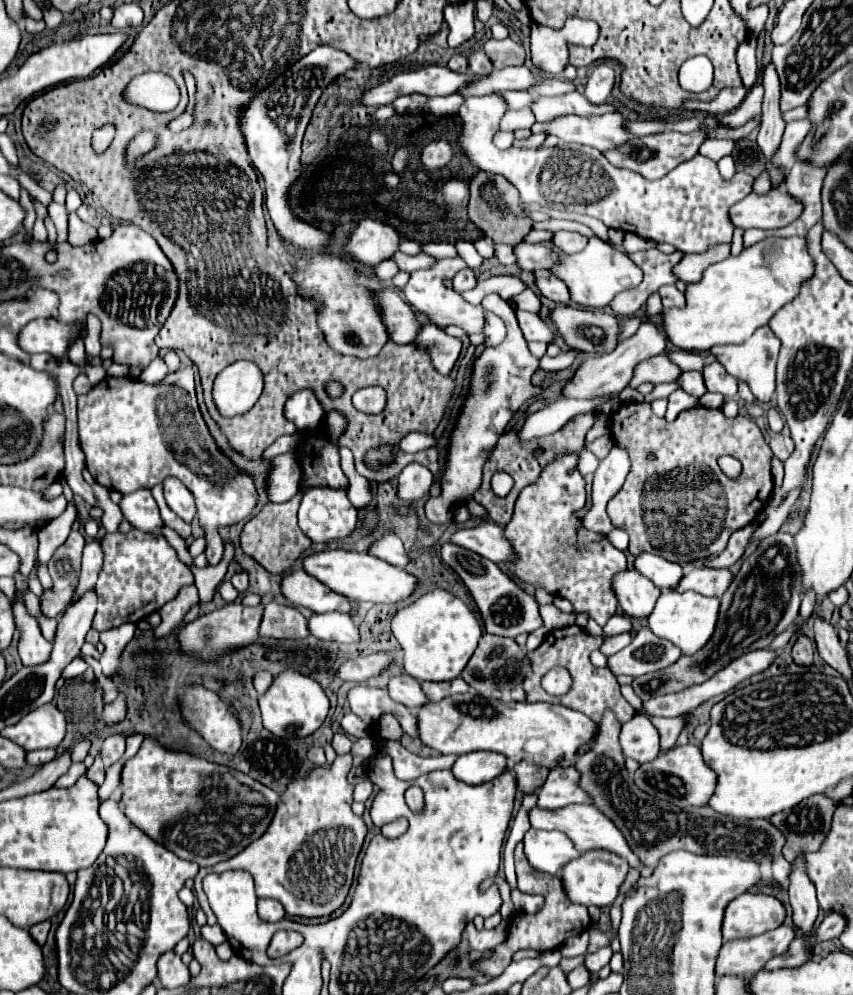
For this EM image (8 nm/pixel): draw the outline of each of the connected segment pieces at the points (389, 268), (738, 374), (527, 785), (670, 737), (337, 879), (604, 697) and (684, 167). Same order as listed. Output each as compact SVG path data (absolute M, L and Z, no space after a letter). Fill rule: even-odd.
M385 260L385 262L381 262L381 264L375 266L375 274L383 282L391 282L397 272L399 272L399 268L397 268L397 264L393 260Z
M765 326L761 330L761 334L753 334L751 340L737 344L737 346L713 346L711 352L713 356L725 366L725 370L735 376L737 380L745 382L749 386L749 390L755 394L755 398L763 404L769 404L773 400L775 394L775 362L777 362L777 354L779 354L781 342L779 338L771 332L769 326Z
M527 762L515 764L515 766L511 768L511 772L515 774L515 778L517 778L517 788L519 788L519 792L523 792L523 794L535 794L535 792L539 792L539 788L543 786L543 782L545 782L545 778L547 778L547 774L549 774L549 770L543 770L543 768L539 768L539 766L531 766L531 764L527 764Z
M647 716L653 726L659 730L659 736L661 736L661 750L669 750L675 746L677 742L677 736L679 736L679 716L677 718L663 718L663 717L653 717Z
M373 738L355 740L351 752L337 756L331 766L313 768L307 778L291 782L291 786L287 786L283 792L275 818L263 838L255 840L235 858L199 870L195 876L195 894L211 926L217 922L217 918L213 916L213 910L209 908L207 896L201 888L201 880L209 872L247 870L255 878L257 896L279 900L289 916L329 916L343 904L353 880L357 854L367 836L363 818L351 812L353 784L347 782L347 774L353 768L353 756L367 756L375 752L377 748Z
M567 626L567 628L559 628L559 630L553 630L547 634L545 642L531 652L531 662L533 662L533 674L529 678L525 678L523 682L523 688L527 692L527 700L529 702L559 702L563 706L569 706L573 710L579 710L583 714L587 714L591 720L595 722L601 722L601 716L603 716L603 710L605 708L611 708L619 722L627 722L631 716L635 716L635 710L631 708L631 704L621 696L619 692L619 682L617 678L613 676L611 670L599 670L591 664L589 660L589 654L597 648L601 648L605 640L605 634L601 636L589 636L583 628L579 626ZM555 666L563 666L569 670L571 678L573 678L573 684L569 688L569 692L565 696L549 696L543 688L541 688L541 678Z
M499 94L469 96L465 100L465 104L461 106L463 134L459 138L459 144L465 150L467 158L477 168L481 168L485 172L491 170L493 174L507 176L507 180L513 182L513 186L519 190L523 202L539 204L543 208L559 208L559 210L565 210L565 212L587 214L587 216L593 216L593 218L601 220L609 228L617 228L617 230L631 232L631 234L637 234L637 236L643 236L643 238L651 238L655 242L669 242L669 244L677 246L679 252L703 252L711 244L731 242L735 226L729 220L729 208L735 202L743 200L747 194L751 194L753 182L755 182L753 176L749 176L745 172L737 172L733 176L733 180L723 180L719 176L717 164L713 160L701 156L701 154L697 154L695 158L679 164L675 170L671 170L661 180L647 180L637 172L613 166L599 150L595 150L591 146L561 144L561 148L557 146L557 148L541 148L541 150L533 150L533 148L499 150L493 144L493 134L495 134L495 128L499 128L499 120L503 118L505 112L507 112L507 102ZM545 170L553 170L553 178L551 178L549 184L543 182L543 178L541 178L545 174Z

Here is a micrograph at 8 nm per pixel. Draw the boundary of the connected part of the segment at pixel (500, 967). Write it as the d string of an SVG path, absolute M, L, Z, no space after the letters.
M519 842L515 848L515 870L517 870L517 888L527 894L541 894L545 898L545 904L536 914L516 913L515 917L511 919L505 942L501 946L497 946L487 958L481 958L471 964L473 970L477 970L489 978L497 978L511 964L511 958L517 950L527 950L527 948L533 948L537 952L553 950L553 948L561 946L569 936L587 930L587 926L591 924L587 908L581 904L573 904L567 898L563 884L557 876L543 874L543 878L539 878L539 872L529 866L525 852L523 852L523 842Z

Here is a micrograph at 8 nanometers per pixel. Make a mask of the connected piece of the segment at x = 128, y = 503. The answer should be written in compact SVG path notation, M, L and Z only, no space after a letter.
M139 488L135 494L123 496L119 506L123 510L123 516L143 532L159 532L159 528L163 526L159 508L149 488Z

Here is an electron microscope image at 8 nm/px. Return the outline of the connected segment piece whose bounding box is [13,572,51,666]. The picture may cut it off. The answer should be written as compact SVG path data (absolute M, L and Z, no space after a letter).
M17 572L13 580L15 580L13 612L15 612L17 630L19 630L19 656L25 666L37 666L39 662L47 660L47 654L51 654L51 642L43 638L37 618L27 612L27 606L23 600L25 594L29 592L27 578L21 572Z

